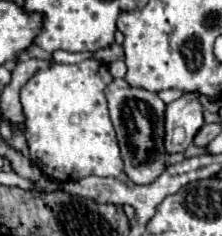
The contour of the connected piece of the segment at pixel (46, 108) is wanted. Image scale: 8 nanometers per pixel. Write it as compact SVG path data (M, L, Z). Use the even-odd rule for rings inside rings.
M86 59L76 65L50 63L46 69L36 71L22 87L20 103L26 117L24 137L32 161L48 179L58 183L74 181L80 177L78 169L86 169L86 177L116 177L124 171L104 97L104 87L110 81L108 65Z

